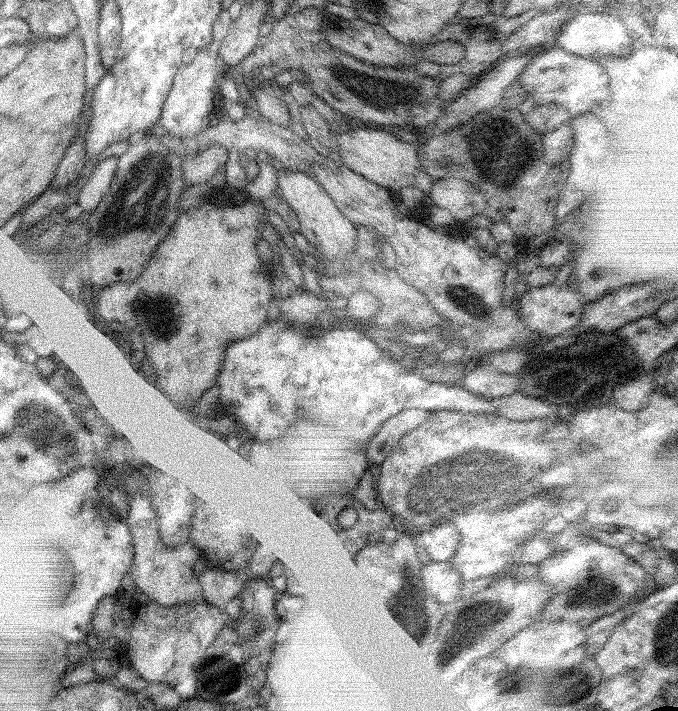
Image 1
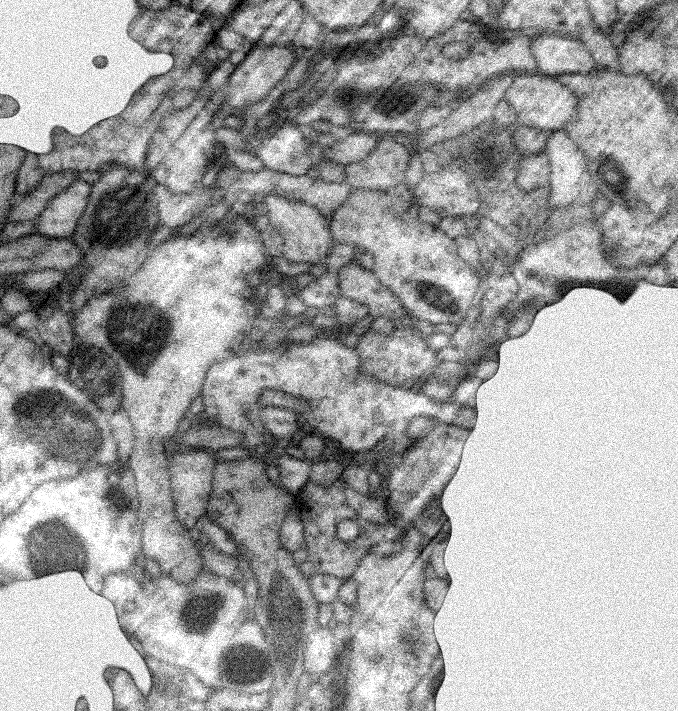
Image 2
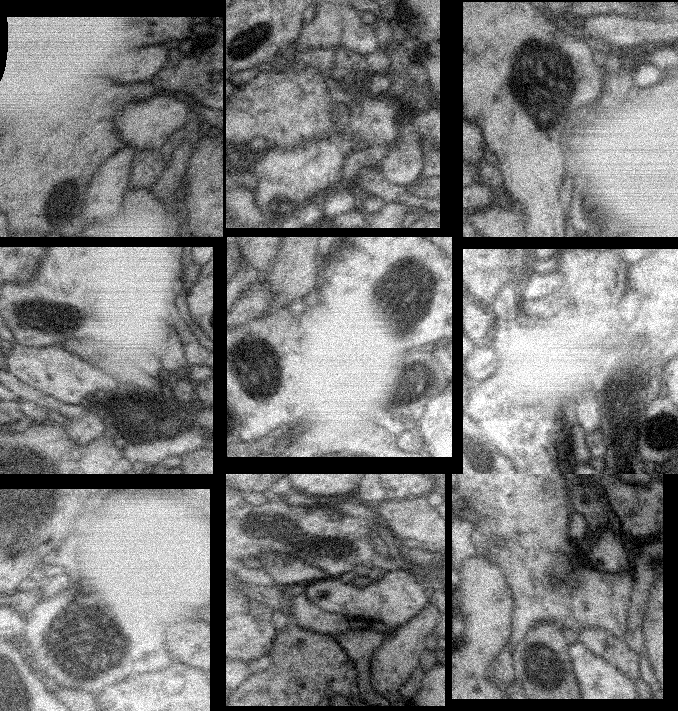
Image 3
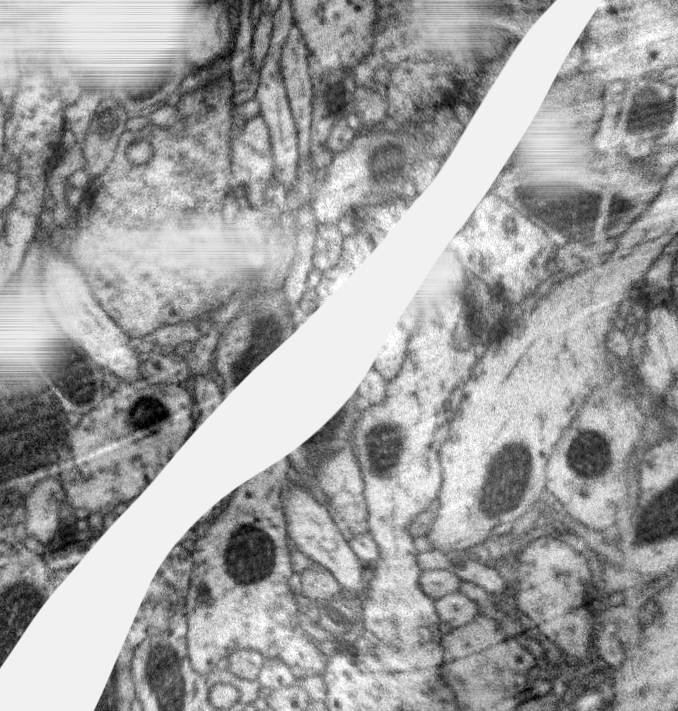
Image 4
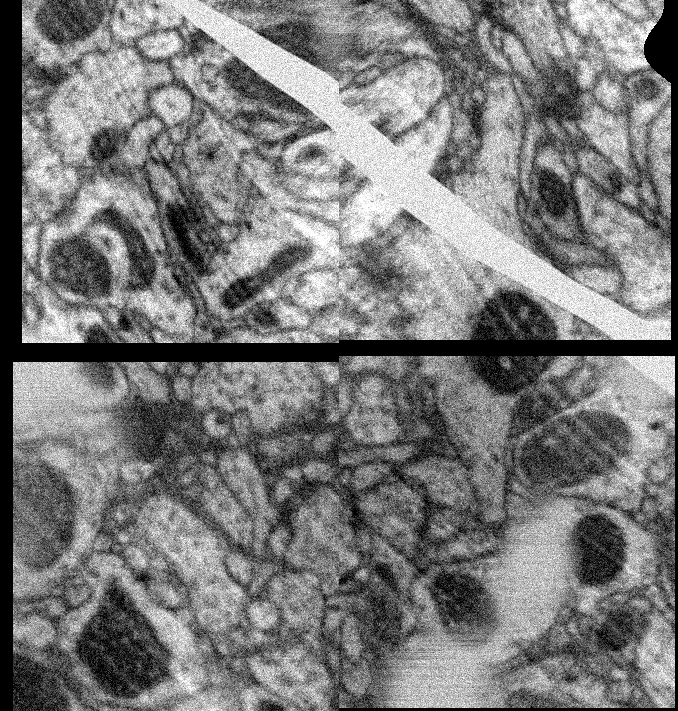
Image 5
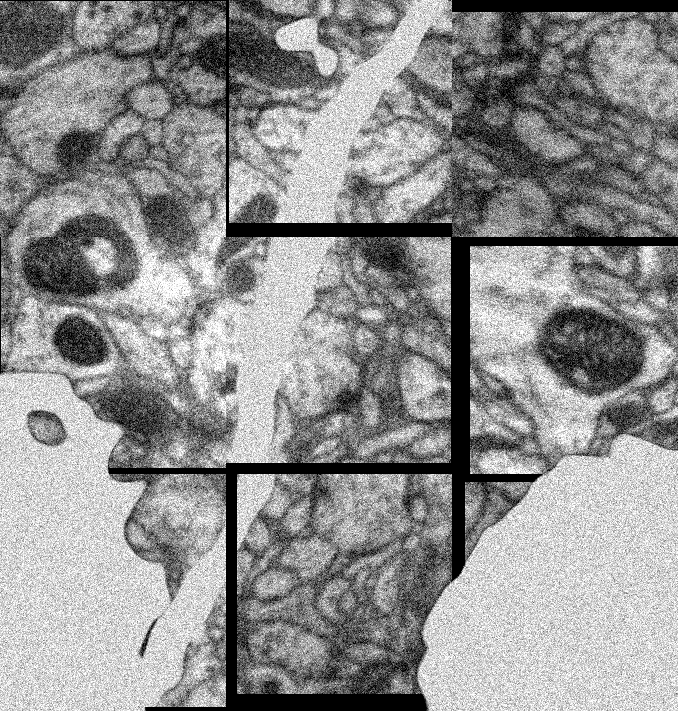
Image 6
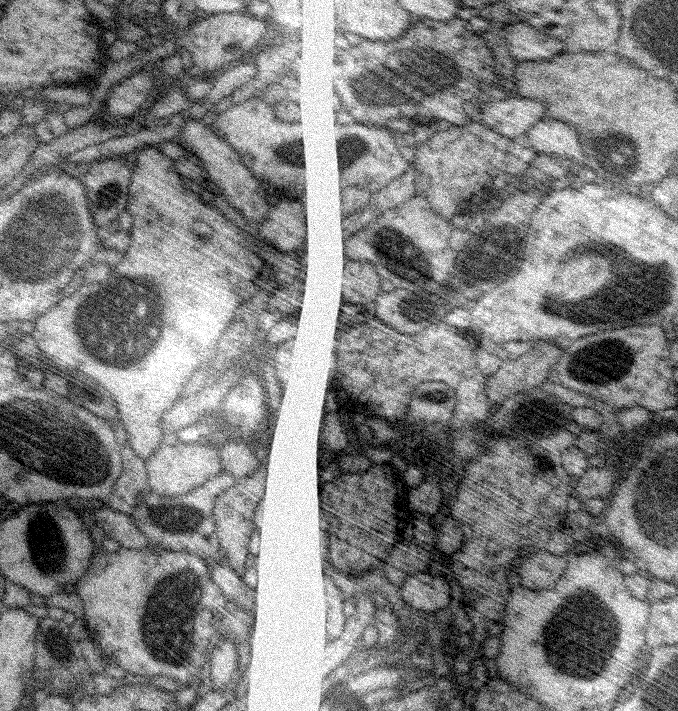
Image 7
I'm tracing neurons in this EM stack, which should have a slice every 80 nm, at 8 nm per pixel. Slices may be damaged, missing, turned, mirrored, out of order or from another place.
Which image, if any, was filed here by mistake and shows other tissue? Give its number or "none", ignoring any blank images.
4

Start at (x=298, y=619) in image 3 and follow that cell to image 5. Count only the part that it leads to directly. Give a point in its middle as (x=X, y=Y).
(x=328, y=190)

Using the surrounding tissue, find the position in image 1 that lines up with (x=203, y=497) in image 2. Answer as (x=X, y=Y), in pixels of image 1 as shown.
(x=185, y=517)

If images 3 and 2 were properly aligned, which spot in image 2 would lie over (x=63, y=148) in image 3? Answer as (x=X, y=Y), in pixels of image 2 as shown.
(x=615, y=126)

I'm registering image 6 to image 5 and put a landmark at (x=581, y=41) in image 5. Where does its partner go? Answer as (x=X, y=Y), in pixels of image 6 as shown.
(x=619, y=94)

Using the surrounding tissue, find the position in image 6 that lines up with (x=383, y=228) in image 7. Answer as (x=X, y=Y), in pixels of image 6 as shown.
(x=264, y=193)

